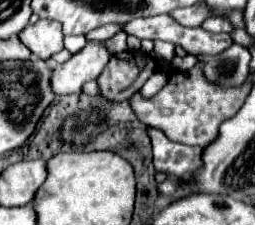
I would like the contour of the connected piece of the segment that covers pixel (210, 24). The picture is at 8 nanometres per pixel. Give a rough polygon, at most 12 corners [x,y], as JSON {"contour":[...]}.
{"contour":[[207,17],[201,29],[211,33],[231,33],[231,23],[221,17]]}

